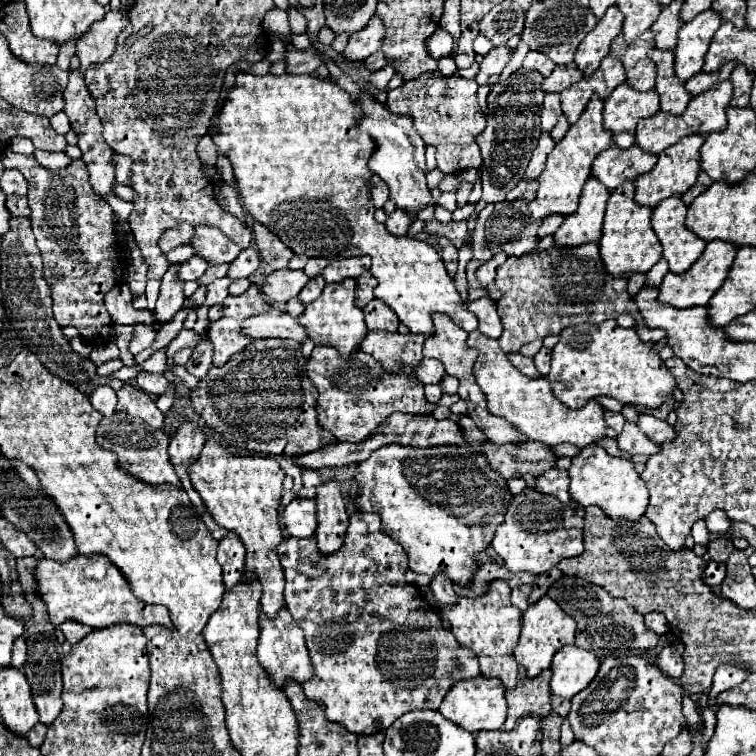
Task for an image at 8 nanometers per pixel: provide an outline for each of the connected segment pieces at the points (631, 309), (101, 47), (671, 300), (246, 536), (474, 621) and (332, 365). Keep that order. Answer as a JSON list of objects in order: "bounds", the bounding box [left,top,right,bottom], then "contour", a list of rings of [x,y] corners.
[{"bounds":[495,243,643,353],"contour":[[[597,243],[571,249],[551,247],[543,253],[509,257],[497,267],[495,283],[503,291],[503,297],[497,301],[497,311],[505,327],[499,337],[499,345],[505,353],[517,353],[523,345],[535,339],[559,335],[565,327],[579,323],[603,323],[621,313],[643,319],[627,293],[627,279],[607,275]]]},{"bounds":[77,9,129,73],"contour":[[[127,9],[109,11],[105,19],[95,23],[83,39],[77,41],[77,57],[81,59],[81,71],[85,73],[91,65],[107,61],[115,53],[117,35],[129,25]]]},{"bounds":[659,243,735,309],"contour":[[[707,243],[703,255],[693,263],[693,267],[681,275],[677,273],[667,273],[663,277],[663,283],[659,285],[659,301],[685,309],[685,307],[697,307],[697,305],[707,305],[709,299],[715,295],[715,291],[723,285],[723,279],[727,277],[727,269],[731,267],[735,259],[735,251],[727,247],[727,243]]]},{"bounds":[189,439,285,619],"contour":[[[213,439],[205,441],[203,455],[189,467],[189,479],[197,493],[201,495],[207,511],[227,531],[233,531],[245,545],[245,573],[243,579],[257,579],[263,585],[263,613],[269,619],[275,619],[277,613],[285,607],[283,601],[283,567],[279,563],[277,545],[285,539],[281,525],[279,525],[279,503],[283,495],[283,479],[285,473],[279,467],[277,459],[253,455],[253,457],[239,457],[227,453],[219,447]]]},{"bounds":[441,581,523,689],"contour":[[[493,581],[487,595],[479,599],[461,597],[457,605],[443,605],[441,609],[441,619],[447,619],[453,625],[451,631],[459,645],[471,649],[477,655],[481,675],[497,677],[505,689],[515,689],[517,685],[517,663],[511,659],[511,651],[521,633],[521,617],[523,613],[517,607],[511,607],[511,587],[507,581]]]},{"bounds":[307,347,434,443],"contour":[[[315,347],[307,361],[307,375],[319,391],[317,421],[323,429],[331,431],[337,441],[361,443],[395,411],[421,414],[434,407],[424,397],[424,385],[415,381],[413,375],[387,375],[381,363],[375,363],[375,359],[361,349],[355,349],[349,357],[341,357],[335,347]]]}]

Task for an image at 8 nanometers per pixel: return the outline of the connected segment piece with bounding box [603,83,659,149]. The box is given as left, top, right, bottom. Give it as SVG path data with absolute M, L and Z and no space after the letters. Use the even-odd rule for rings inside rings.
M625 83L615 87L613 95L605 101L603 127L611 131L613 143L619 149L627 149L635 143L635 127L643 117L651 117L659 111L659 95L655 91L639 93L631 91Z

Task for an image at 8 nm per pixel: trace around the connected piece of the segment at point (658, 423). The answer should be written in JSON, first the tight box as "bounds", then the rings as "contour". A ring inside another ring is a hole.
{"bounds":[637,415,676,443],"contour":[[[639,415],[637,425],[655,443],[665,443],[665,441],[673,440],[676,437],[676,431],[673,426],[669,425],[667,421],[663,421],[663,419],[653,417],[653,415]]]}

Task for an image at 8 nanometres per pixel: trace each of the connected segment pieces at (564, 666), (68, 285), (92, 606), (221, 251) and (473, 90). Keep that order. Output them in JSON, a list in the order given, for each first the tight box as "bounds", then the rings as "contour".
[{"bounds":[551,645,601,699],"contour":[[[575,645],[563,647],[555,653],[551,663],[551,691],[563,699],[575,697],[583,691],[597,675],[601,661],[591,651],[583,651]]]},{"bounds":[1,151,125,347],"contour":[[[5,151],[1,161],[5,167],[29,175],[31,169],[36,168],[33,177],[27,179],[27,199],[33,235],[45,265],[45,279],[53,291],[55,321],[61,327],[77,327],[79,335],[91,347],[109,343],[111,317],[103,297],[119,283],[115,269],[119,267],[119,261],[125,263],[125,253],[117,245],[117,235],[113,231],[113,209],[93,191],[87,165],[79,159],[61,171],[51,171],[41,167],[33,155],[17,155],[11,151]]]},{"bounds":[35,555,171,629],"contour":[[[79,555],[65,563],[41,559],[39,565],[35,567],[35,581],[37,581],[35,589],[47,607],[51,623],[55,625],[61,625],[63,621],[71,619],[89,625],[93,629],[111,627],[115,623],[131,623],[137,627],[147,625],[171,627],[167,607],[147,605],[135,599],[135,595],[131,595],[131,589],[127,587],[127,579],[123,579],[123,573],[103,555],[93,557]]]},{"bounds":[189,225,239,265],"contour":[[[195,225],[195,235],[189,245],[193,247],[195,255],[205,259],[209,265],[231,263],[239,255],[239,247],[219,229],[209,225]]]},{"bounds":[387,71,487,173],"contour":[[[435,71],[435,75],[423,75],[423,79],[403,83],[389,91],[387,109],[413,119],[421,139],[437,149],[437,167],[443,173],[461,173],[469,167],[477,169],[483,161],[475,137],[485,129],[487,121],[477,103],[477,89],[479,85],[473,79],[463,79],[459,75],[443,79],[441,73]]]}]

